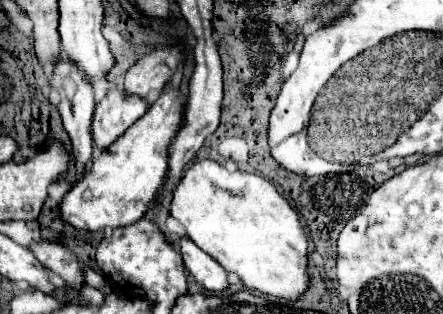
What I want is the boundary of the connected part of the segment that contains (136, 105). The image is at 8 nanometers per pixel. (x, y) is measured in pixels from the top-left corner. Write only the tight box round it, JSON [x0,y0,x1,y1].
[94,88,148,148]

